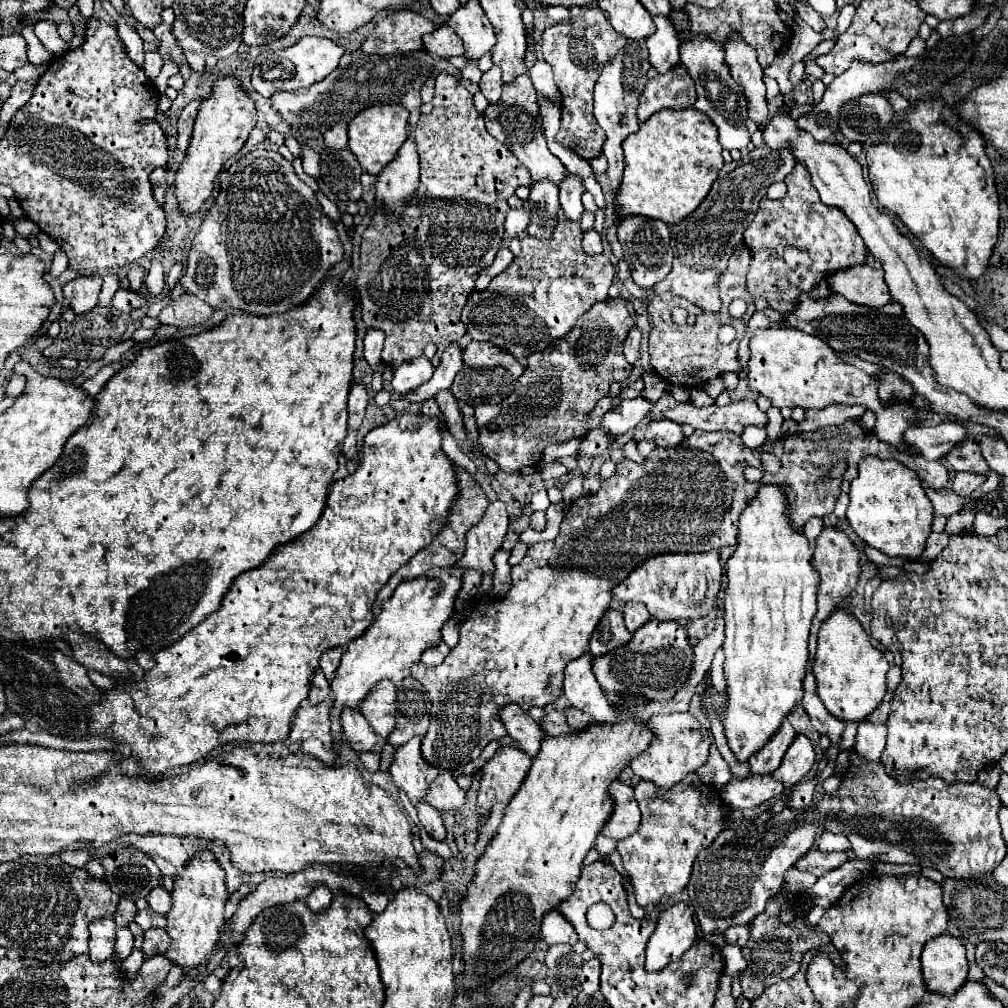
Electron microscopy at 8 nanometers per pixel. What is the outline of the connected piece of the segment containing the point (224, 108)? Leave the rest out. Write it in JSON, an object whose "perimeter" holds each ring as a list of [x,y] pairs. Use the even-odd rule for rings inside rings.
{"perimeter":[[[233,76],[219,78],[211,96],[199,108],[191,144],[175,174],[175,196],[179,202],[179,212],[191,216],[201,210],[205,200],[211,198],[217,174],[221,172],[223,164],[243,148],[249,132],[255,128],[255,118],[255,102],[239,88],[239,82]]]}

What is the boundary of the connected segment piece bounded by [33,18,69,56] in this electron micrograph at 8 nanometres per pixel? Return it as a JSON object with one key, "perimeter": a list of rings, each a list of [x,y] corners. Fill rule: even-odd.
{"perimeter":[[[41,18],[33,24],[33,30],[35,30],[35,36],[43,42],[43,46],[47,50],[51,50],[55,56],[59,56],[61,52],[65,52],[69,48],[69,44],[59,36],[57,32],[57,24],[49,18]]]}

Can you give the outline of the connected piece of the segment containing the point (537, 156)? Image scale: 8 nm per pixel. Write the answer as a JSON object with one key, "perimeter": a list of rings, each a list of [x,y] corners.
{"perimeter":[[[527,74],[519,76],[513,84],[503,84],[501,100],[497,104],[489,104],[487,110],[483,112],[483,116],[485,116],[487,132],[495,140],[499,140],[503,146],[507,146],[519,158],[521,164],[525,164],[525,168],[531,172],[535,182],[543,180],[543,178],[551,178],[555,182],[561,182],[565,178],[565,174],[567,174],[565,166],[547,148],[535,88],[533,88]]]}

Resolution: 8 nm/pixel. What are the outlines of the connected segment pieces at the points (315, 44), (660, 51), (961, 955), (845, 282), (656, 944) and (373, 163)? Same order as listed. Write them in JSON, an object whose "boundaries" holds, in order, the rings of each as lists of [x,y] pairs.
{"boundaries":[[[[303,36],[297,44],[279,52],[261,52],[257,56],[257,64],[251,74],[253,90],[269,98],[275,92],[291,92],[301,86],[311,86],[317,80],[323,80],[325,76],[329,76],[329,72],[337,68],[343,52],[345,50],[337,42],[327,38],[317,38],[317,36]]],[[[655,16],[653,22],[657,30],[645,42],[647,42],[651,66],[659,74],[663,74],[673,70],[673,66],[679,66],[679,40],[675,36],[675,28],[671,26],[669,18]]],[[[953,936],[933,938],[921,952],[923,982],[929,992],[953,996],[967,982],[967,966],[965,946]]],[[[853,266],[847,270],[839,270],[829,276],[829,286],[835,294],[845,296],[853,304],[861,304],[867,308],[881,308],[889,304],[891,294],[883,280],[881,268]]],[[[677,902],[673,906],[669,906],[667,910],[661,912],[659,922],[647,942],[647,960],[645,960],[645,968],[647,970],[663,970],[669,962],[675,962],[677,958],[681,958],[691,944],[697,938],[697,926],[693,922],[693,912],[687,908],[685,902]]],[[[377,104],[363,110],[349,122],[349,150],[357,156],[365,172],[377,176],[387,166],[387,162],[397,156],[397,150],[403,146],[409,134],[407,120],[409,112],[405,112],[401,104]]]]}

